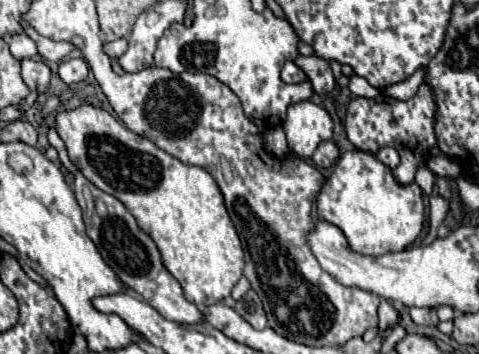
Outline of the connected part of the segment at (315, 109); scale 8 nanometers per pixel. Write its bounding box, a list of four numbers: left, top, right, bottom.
[284,100,334,158]

